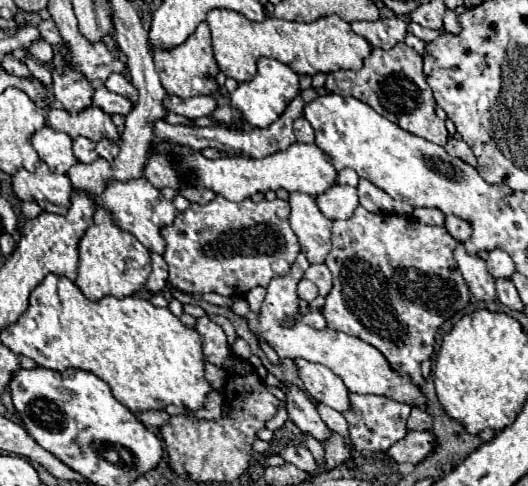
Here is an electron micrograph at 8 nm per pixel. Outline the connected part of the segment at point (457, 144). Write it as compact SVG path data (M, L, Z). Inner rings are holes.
M448 137L448 143L444 145L444 149L452 155L452 157L458 157L470 165L476 165L476 157L472 155L472 149L462 141L462 139L454 139L454 137Z

